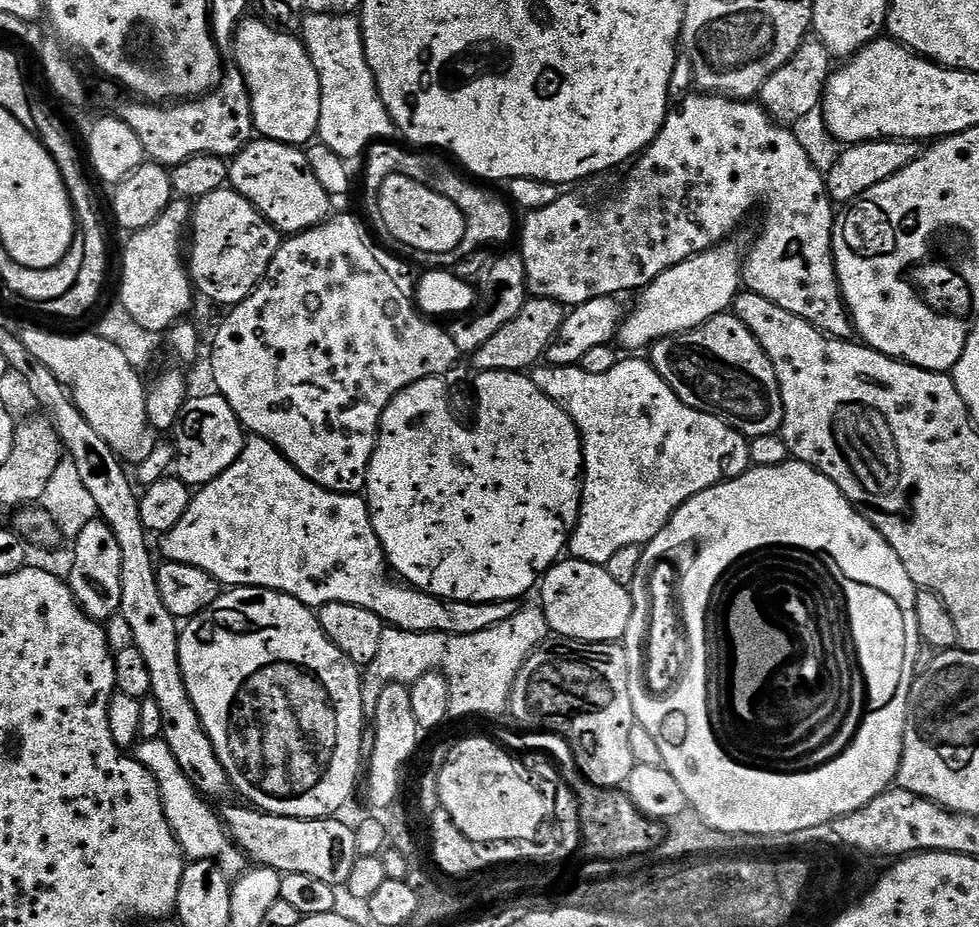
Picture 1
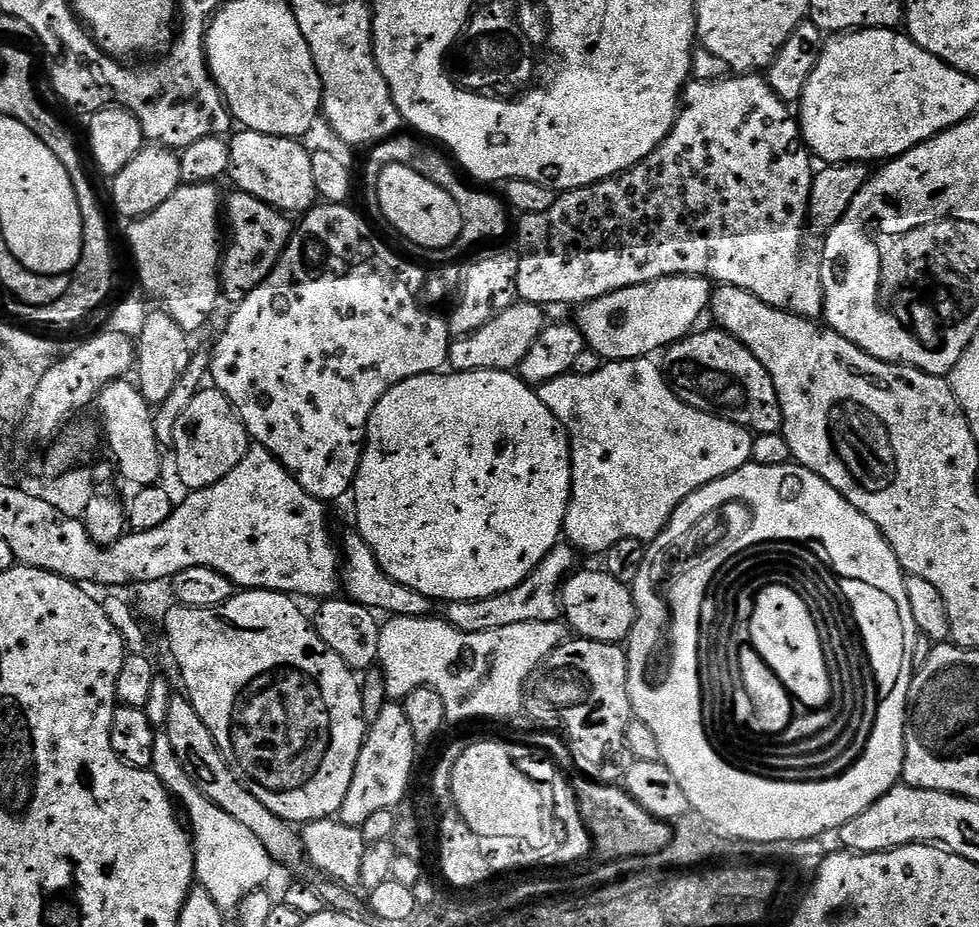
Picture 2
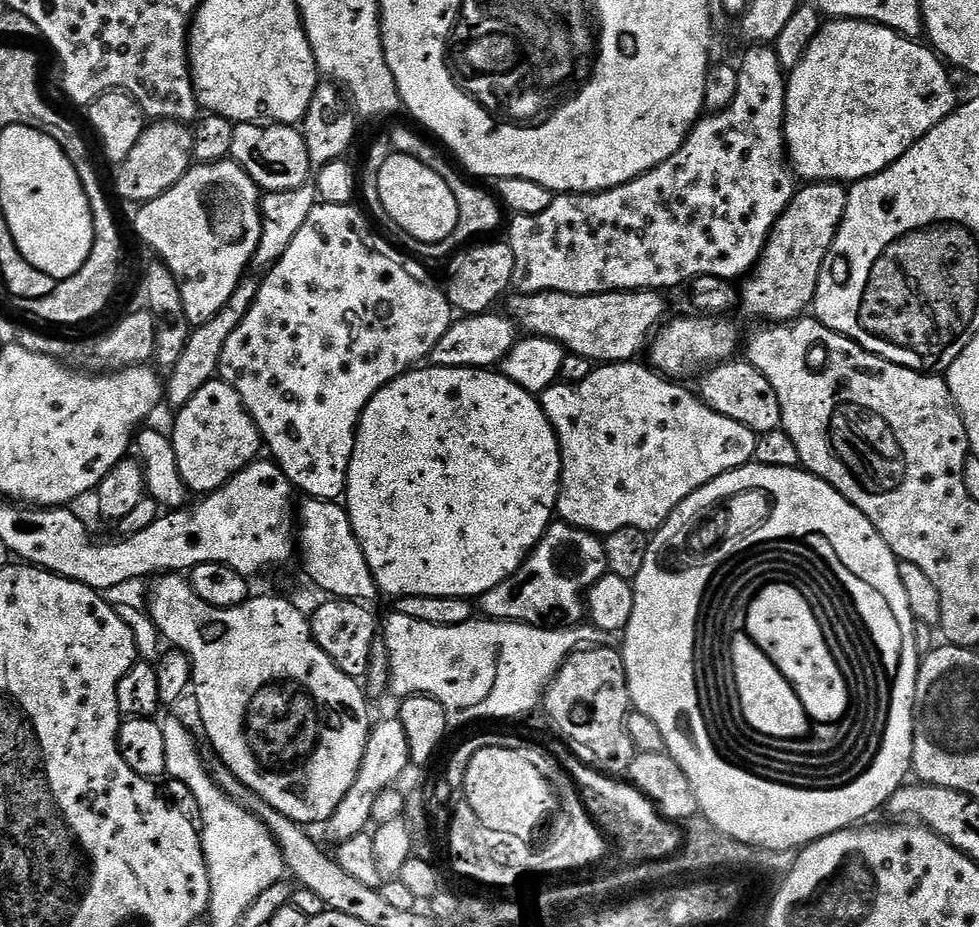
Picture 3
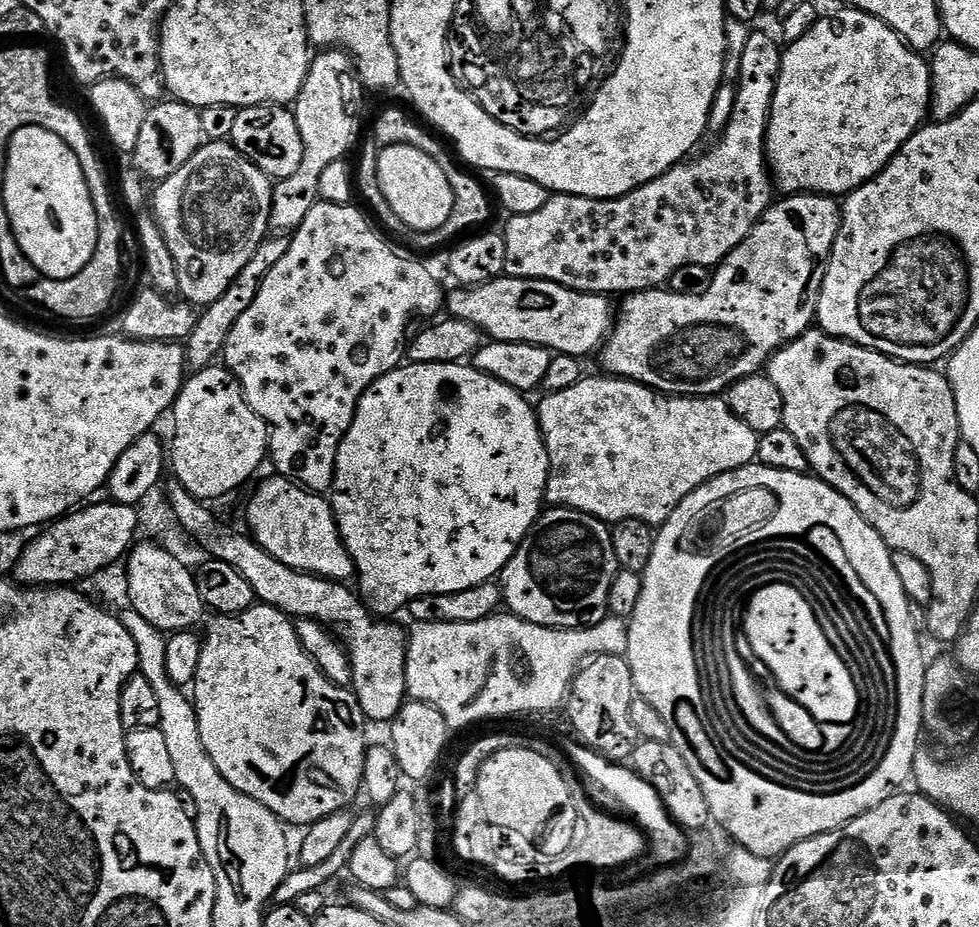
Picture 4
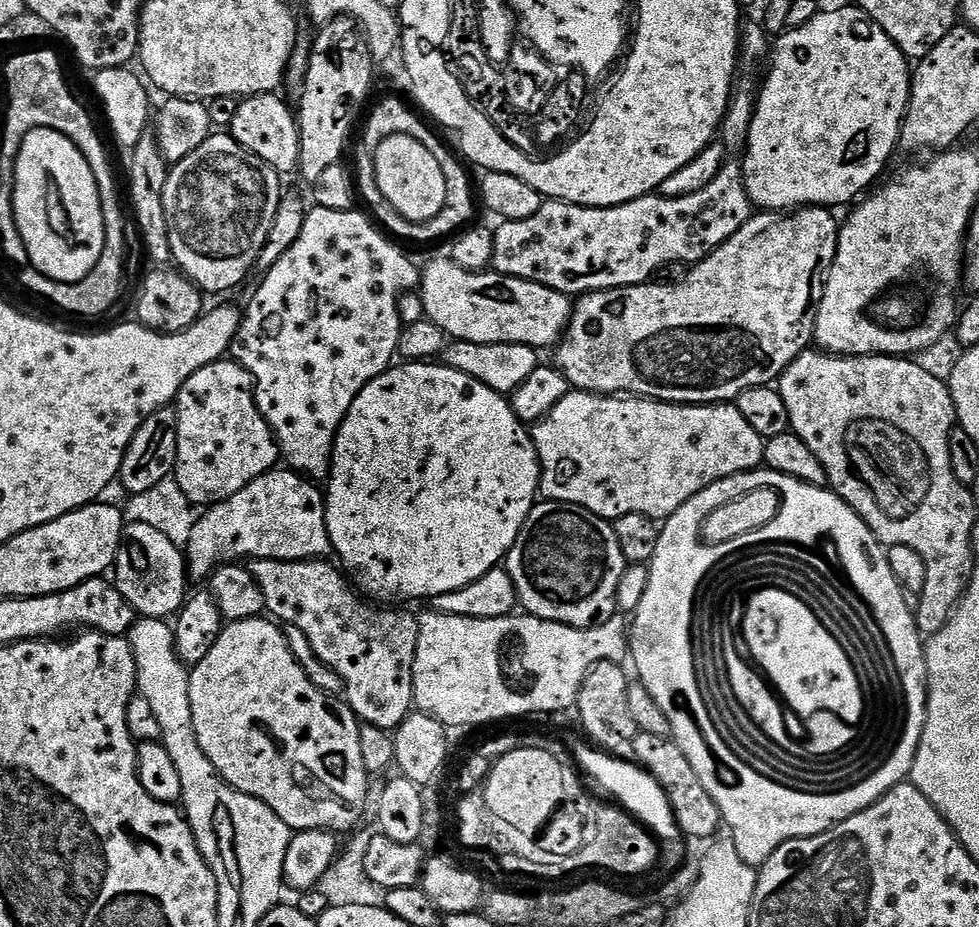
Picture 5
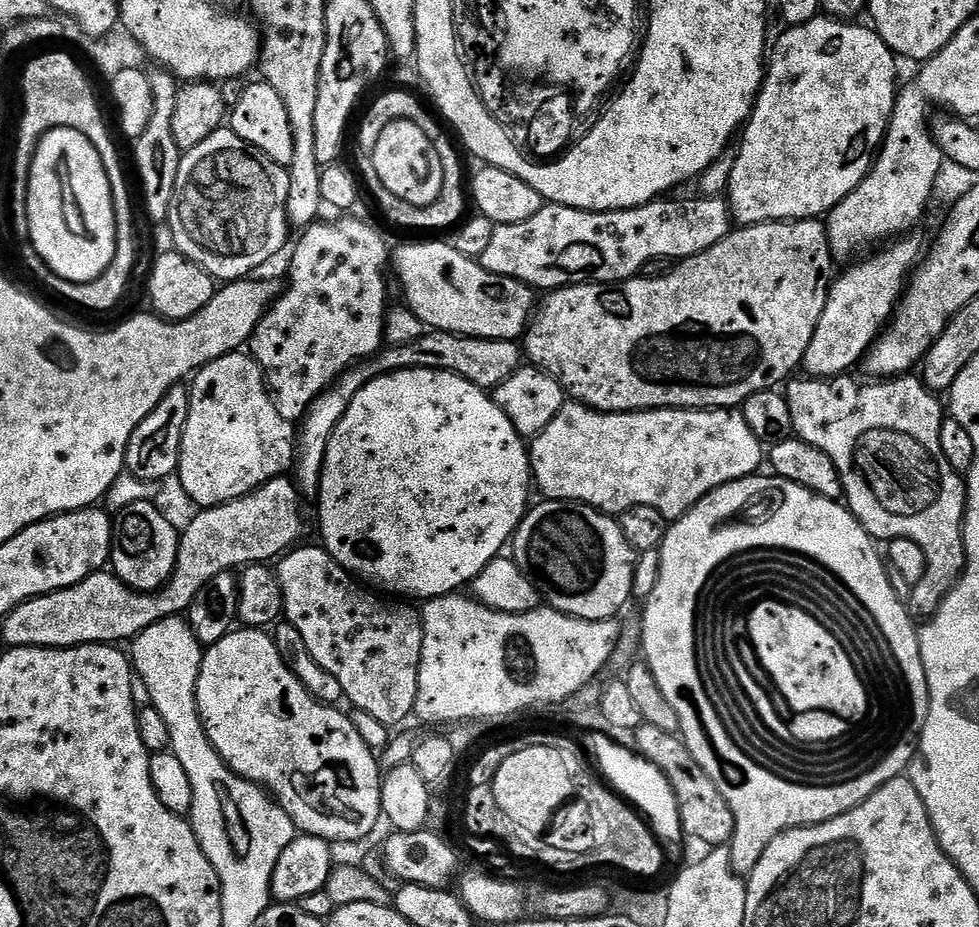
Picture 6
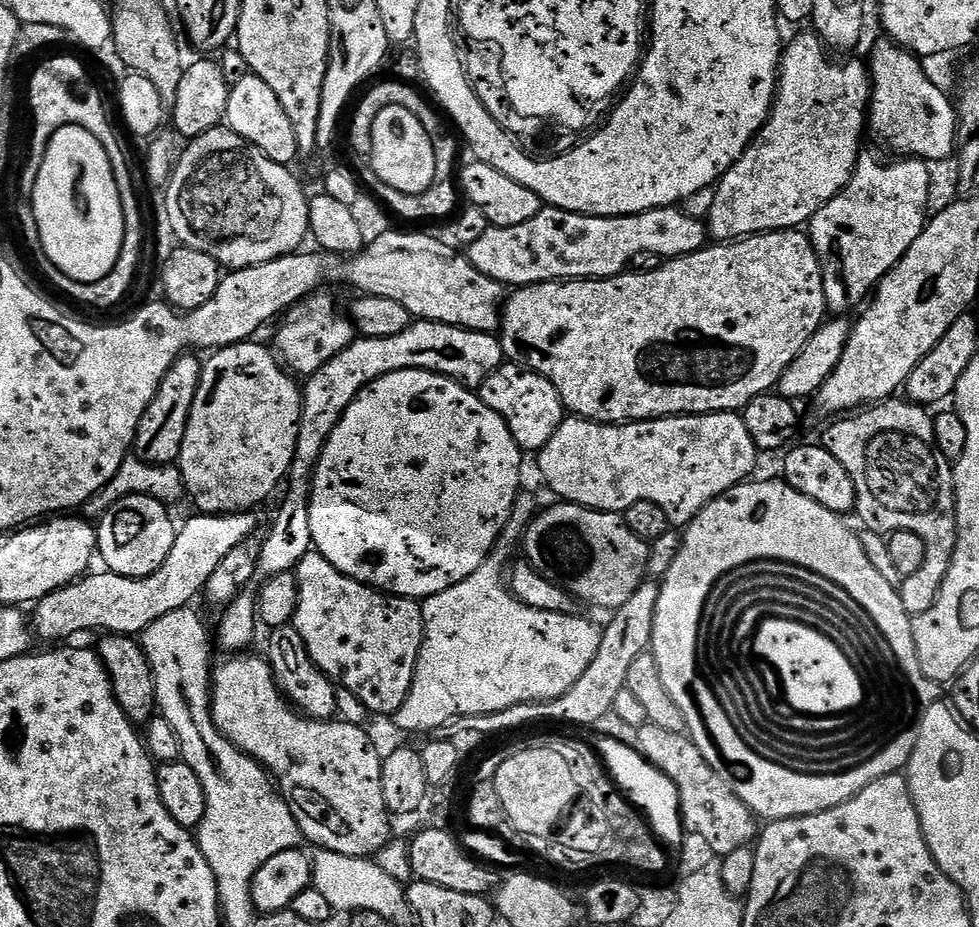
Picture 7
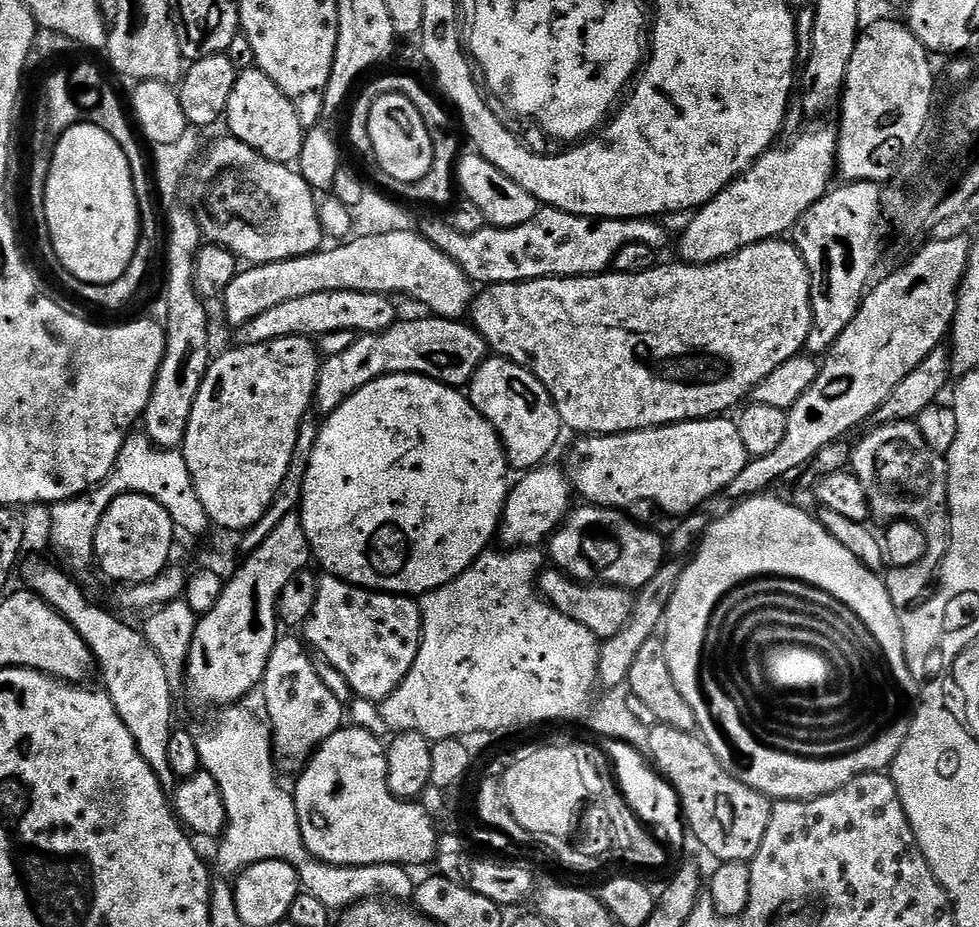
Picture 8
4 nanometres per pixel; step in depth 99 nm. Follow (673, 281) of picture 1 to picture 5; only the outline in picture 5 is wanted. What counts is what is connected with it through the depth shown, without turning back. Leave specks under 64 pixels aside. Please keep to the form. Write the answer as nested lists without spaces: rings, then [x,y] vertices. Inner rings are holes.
[[[450,258],[432,260],[423,265],[418,295],[424,303],[423,315],[453,341],[528,344],[537,350],[551,349],[563,337],[572,320],[574,307],[567,294],[550,286],[503,276],[495,270],[467,272]]]

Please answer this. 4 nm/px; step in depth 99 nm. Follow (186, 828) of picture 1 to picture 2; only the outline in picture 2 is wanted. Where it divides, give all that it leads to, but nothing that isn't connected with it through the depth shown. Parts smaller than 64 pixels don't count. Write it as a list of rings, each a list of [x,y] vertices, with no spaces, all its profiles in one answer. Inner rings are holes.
[[[160,734],[156,737],[151,771],[155,772],[156,777],[168,787],[169,793],[179,801],[182,808],[182,803],[184,803],[184,808],[188,811],[189,821],[187,820],[187,823],[190,825],[192,849],[196,851],[196,880],[199,887],[207,889],[210,896],[214,898],[214,902],[218,902],[220,908],[225,910],[239,909],[240,903],[251,892],[261,891],[267,885],[264,883],[272,876],[274,865],[270,854],[266,854],[266,846],[262,846],[262,842],[258,842],[258,838],[254,838],[254,834],[250,834],[250,830],[246,830],[246,826],[240,825],[235,818],[230,818],[230,814],[226,814],[226,810],[214,806],[214,802],[210,802],[210,798],[206,798],[200,793],[196,781],[186,774],[186,770],[178,762],[178,754],[174,754],[174,746],[170,744],[170,738],[166,734]]]

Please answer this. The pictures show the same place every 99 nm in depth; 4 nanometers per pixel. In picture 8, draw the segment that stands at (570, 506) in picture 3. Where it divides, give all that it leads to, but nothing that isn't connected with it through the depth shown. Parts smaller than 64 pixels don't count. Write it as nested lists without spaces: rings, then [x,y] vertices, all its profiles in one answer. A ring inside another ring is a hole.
[[[728,418],[684,420],[681,424],[664,424],[660,428],[644,428],[641,432],[620,432],[616,436],[584,436],[572,448],[566,471],[581,501],[597,508],[627,510],[634,502],[649,500],[675,518],[695,513],[711,496],[723,493],[742,474],[749,462],[746,446],[738,435],[735,423]]]

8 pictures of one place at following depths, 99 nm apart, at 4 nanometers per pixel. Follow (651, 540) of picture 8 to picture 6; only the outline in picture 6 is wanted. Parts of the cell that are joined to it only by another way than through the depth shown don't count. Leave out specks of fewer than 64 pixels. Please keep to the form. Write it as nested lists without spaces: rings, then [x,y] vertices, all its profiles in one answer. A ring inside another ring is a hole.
[[[545,499],[544,504],[529,507],[516,529],[514,559],[540,591],[540,599],[553,612],[583,620],[611,620],[633,599],[632,583],[638,553],[626,542],[619,523],[611,515],[577,504],[574,500]]]

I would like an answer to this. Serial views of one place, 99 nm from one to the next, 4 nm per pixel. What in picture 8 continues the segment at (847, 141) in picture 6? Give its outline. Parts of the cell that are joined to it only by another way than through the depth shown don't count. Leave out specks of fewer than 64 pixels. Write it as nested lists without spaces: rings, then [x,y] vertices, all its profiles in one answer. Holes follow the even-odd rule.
[[[820,124],[785,148],[773,146],[762,153],[751,168],[693,215],[696,217],[680,236],[679,259],[685,264],[709,264],[751,244],[791,233],[802,214],[830,191],[832,176],[837,171],[836,143],[837,129]]]

